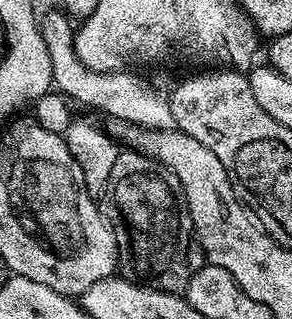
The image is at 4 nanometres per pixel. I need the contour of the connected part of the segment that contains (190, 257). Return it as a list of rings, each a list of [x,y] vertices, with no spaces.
[[[135,148],[121,149],[118,160],[114,160],[114,169],[110,172],[108,181],[110,189],[107,191],[116,214],[121,218],[118,222],[118,262],[121,267],[129,270],[137,283],[143,284],[152,290],[165,290],[167,294],[180,294],[187,291],[194,272],[205,265],[206,255],[200,249],[196,236],[196,225],[184,195],[184,186],[178,176],[167,166],[163,166],[150,154],[141,154]]]

